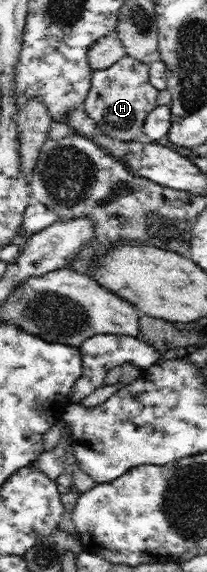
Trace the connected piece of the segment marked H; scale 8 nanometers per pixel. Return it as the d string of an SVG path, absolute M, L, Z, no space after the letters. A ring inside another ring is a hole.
M127 54L110 68L94 70L89 94L84 102L88 117L96 121L100 131L120 141L148 141L143 126L146 117L158 107L159 90L149 80L149 66Z

